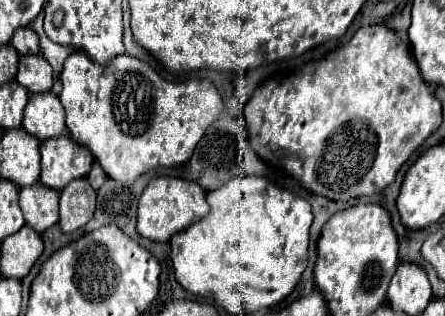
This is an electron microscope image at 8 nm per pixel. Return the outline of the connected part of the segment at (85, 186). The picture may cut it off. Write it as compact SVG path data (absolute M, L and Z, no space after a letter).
M77 178L61 190L61 218L59 228L63 232L75 232L85 226L95 212L95 190L87 178Z

